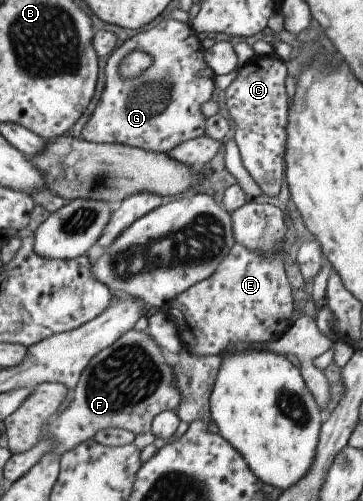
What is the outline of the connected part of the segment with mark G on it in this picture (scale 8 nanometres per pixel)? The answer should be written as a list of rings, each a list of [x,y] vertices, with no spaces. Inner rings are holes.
[[[173,19],[160,20],[156,26],[127,38],[107,56],[104,64],[104,87],[90,117],[80,130],[82,138],[91,143],[114,143],[127,147],[141,148],[145,151],[165,153],[179,142],[199,137],[203,134],[206,118],[200,114],[200,105],[209,100],[214,90],[215,75],[204,62],[203,49],[190,26]],[[131,50],[145,52],[153,58],[153,64],[134,79],[122,80],[117,73],[117,66]]]

